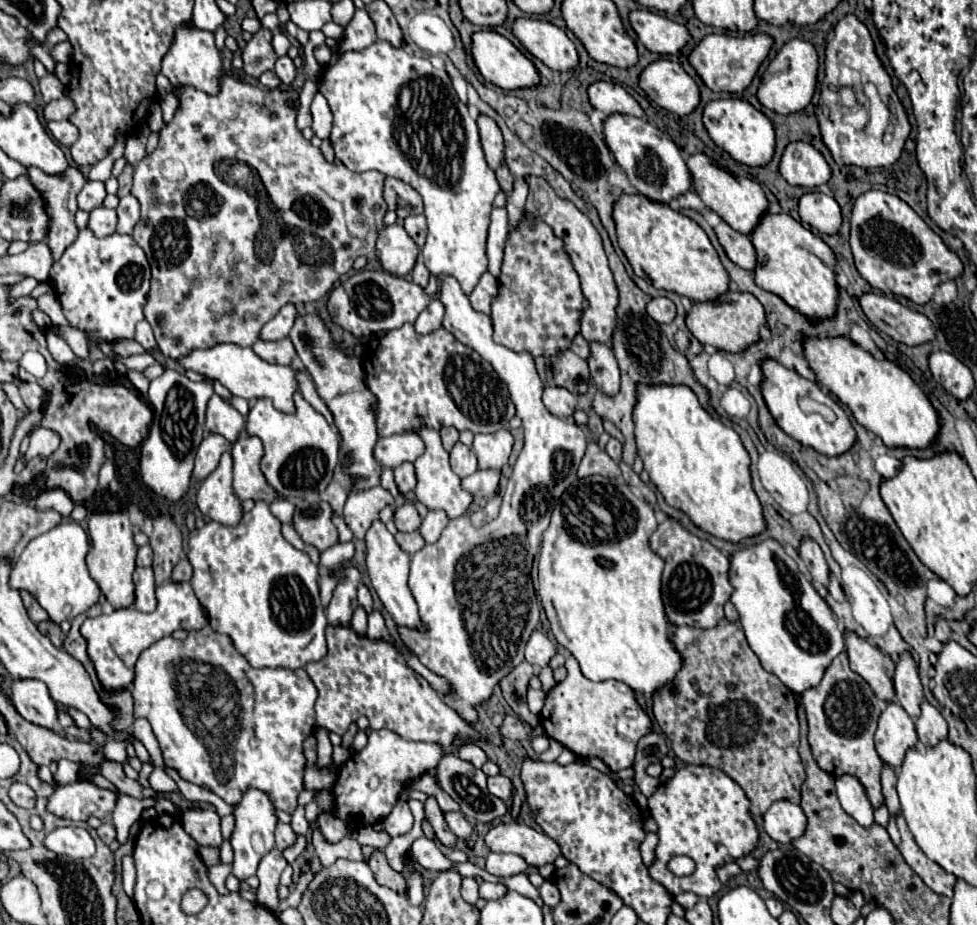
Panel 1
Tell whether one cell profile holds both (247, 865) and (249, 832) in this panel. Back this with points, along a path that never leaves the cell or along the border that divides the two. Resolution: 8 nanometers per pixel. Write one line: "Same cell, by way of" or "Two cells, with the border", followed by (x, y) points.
Same cell, by way of (251, 861), (246, 840)

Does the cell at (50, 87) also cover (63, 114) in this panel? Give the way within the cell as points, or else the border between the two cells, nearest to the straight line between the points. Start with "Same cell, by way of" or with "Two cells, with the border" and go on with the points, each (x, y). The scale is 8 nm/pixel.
Two cells, with the border (44, 105), (47, 105), (49, 102), (52, 102), (53, 100), (60, 100), (60, 97), (65, 96), (65, 94), (67, 93)

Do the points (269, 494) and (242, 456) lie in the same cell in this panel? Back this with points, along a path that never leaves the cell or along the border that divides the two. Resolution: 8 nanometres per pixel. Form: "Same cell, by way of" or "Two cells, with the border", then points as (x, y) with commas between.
Same cell, by way of (249, 478)

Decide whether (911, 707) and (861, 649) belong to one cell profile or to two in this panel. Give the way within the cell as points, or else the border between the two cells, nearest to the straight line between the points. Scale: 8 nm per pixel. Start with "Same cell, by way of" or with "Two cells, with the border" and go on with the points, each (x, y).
Two cells, with the border (895, 701), (895, 687), (893, 686), (892, 679), (893, 674), (895, 673), (896, 660)

